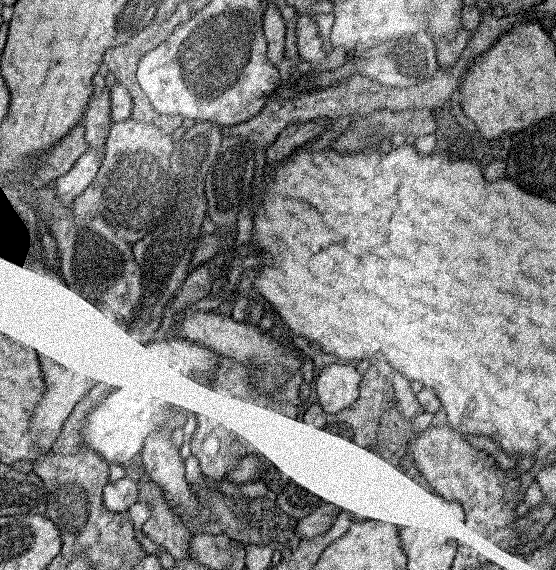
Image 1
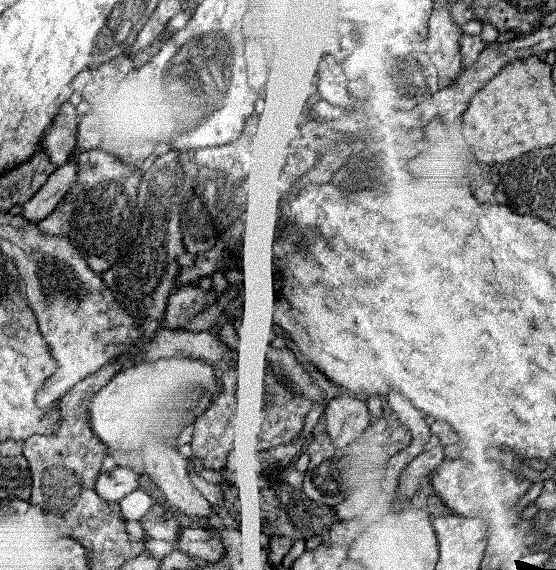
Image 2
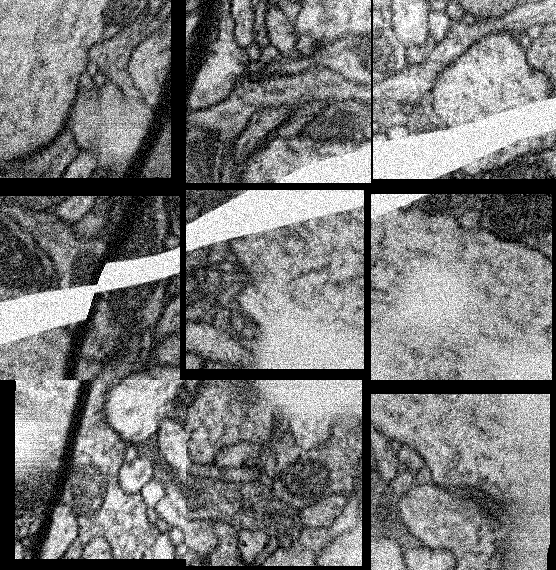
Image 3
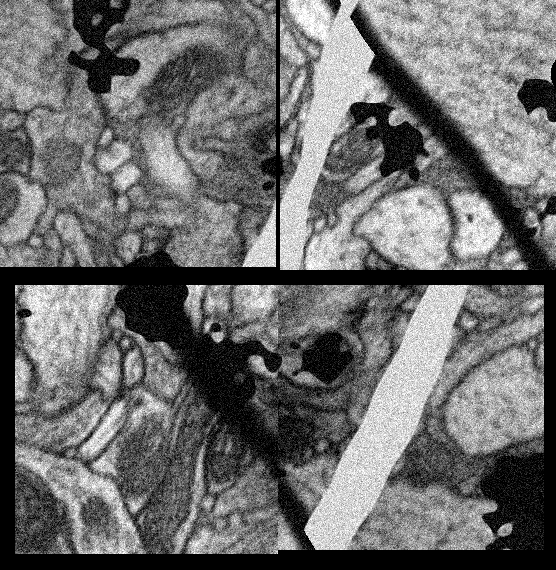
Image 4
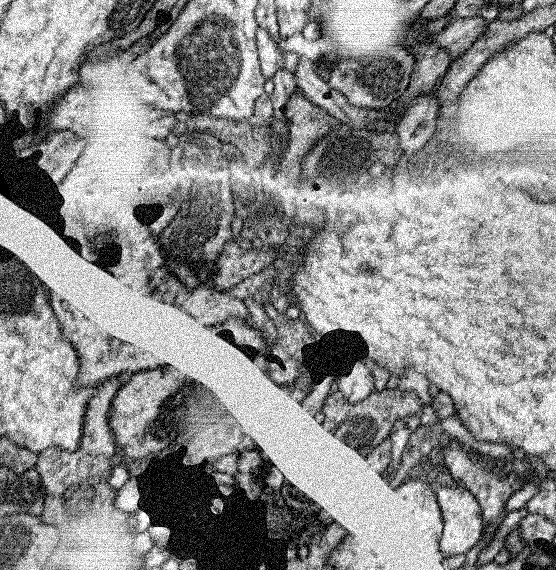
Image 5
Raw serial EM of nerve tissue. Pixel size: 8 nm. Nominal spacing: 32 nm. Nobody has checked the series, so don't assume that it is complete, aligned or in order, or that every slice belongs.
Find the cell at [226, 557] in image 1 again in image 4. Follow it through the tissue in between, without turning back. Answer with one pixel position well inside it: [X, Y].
[169, 212]

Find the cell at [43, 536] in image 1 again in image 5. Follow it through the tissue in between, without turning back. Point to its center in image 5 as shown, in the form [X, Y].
[19, 546]

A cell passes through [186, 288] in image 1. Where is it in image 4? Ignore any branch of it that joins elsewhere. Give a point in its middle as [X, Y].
[205, 543]

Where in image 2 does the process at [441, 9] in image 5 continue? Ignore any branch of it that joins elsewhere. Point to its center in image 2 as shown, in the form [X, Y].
[461, 13]

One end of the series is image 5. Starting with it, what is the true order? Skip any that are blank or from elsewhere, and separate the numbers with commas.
5, 4, 2, 3, 1

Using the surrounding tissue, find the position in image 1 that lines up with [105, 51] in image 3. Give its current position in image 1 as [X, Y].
[116, 55]

